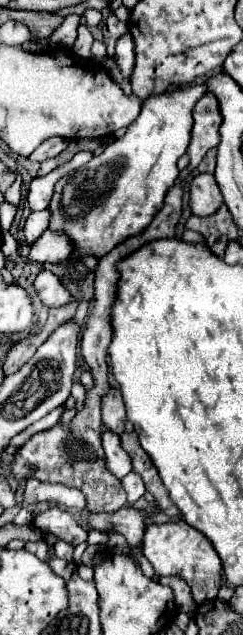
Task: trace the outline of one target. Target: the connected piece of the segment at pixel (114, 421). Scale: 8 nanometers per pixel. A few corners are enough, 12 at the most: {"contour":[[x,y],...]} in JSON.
{"contour":[[110,387],[101,403],[102,422],[117,436],[125,430],[119,388]]}

